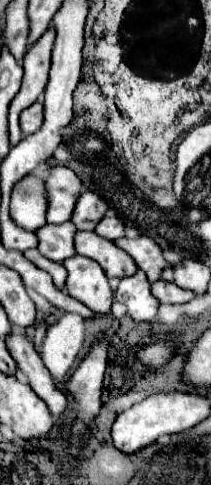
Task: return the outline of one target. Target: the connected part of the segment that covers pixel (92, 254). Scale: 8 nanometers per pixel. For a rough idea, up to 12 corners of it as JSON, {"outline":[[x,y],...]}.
{"outline":[[77,232],[77,254],[99,262],[107,278],[137,272],[129,254],[97,232]]}

